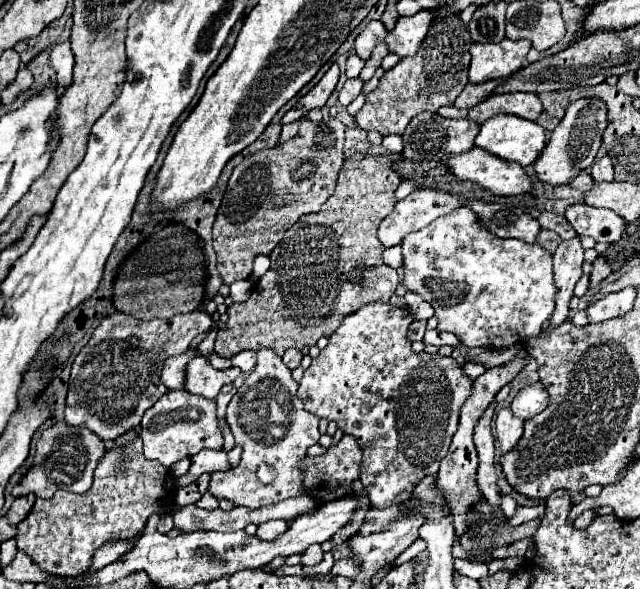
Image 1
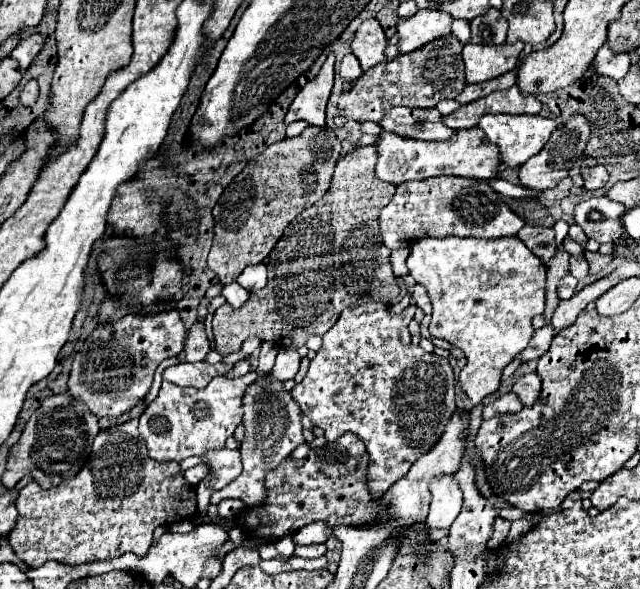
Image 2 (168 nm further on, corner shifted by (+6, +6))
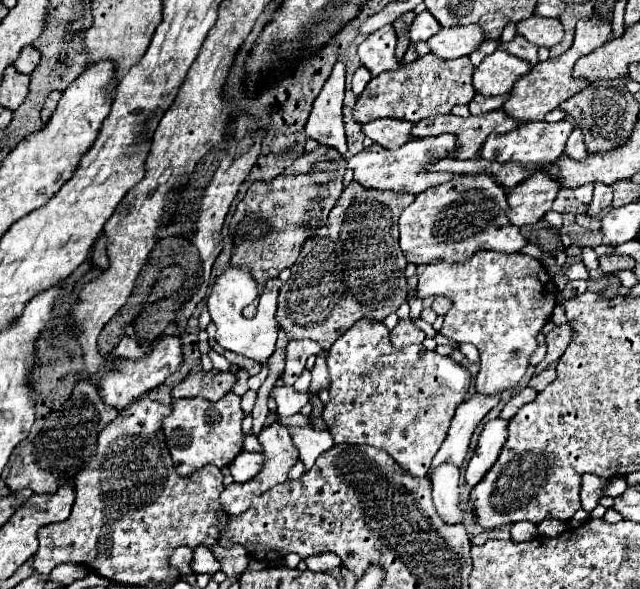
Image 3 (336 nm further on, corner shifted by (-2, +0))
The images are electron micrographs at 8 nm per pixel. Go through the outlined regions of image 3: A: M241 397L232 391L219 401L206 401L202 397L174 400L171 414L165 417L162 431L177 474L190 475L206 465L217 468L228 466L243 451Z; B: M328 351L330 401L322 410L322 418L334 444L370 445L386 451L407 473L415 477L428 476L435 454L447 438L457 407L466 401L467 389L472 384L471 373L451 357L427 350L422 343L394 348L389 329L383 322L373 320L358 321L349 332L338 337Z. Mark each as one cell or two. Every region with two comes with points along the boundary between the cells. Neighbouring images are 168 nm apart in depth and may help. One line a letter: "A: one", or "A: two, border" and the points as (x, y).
A: one
B: one

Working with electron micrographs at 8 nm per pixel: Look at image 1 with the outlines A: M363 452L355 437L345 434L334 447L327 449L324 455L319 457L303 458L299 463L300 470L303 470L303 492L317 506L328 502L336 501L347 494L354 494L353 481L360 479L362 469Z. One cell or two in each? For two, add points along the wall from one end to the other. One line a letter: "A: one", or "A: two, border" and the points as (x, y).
A: one

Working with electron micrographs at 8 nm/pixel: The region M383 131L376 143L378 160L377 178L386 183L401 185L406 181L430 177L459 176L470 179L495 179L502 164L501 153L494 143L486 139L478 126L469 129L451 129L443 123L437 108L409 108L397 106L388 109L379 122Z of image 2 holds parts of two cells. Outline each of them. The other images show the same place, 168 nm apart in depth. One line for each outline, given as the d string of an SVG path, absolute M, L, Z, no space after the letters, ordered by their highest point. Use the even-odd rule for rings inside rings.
M397 106L388 109L379 125L383 130L399 135L403 139L421 141L445 141L458 133L458 130L451 129L443 123L437 108Z
M478 126L458 130L452 139L445 141L403 139L399 135L383 130L376 146L378 149L375 169L377 178L386 183L393 183L393 185L440 175L485 181L495 179L499 175L499 165L502 164L499 148L486 139L484 131Z

